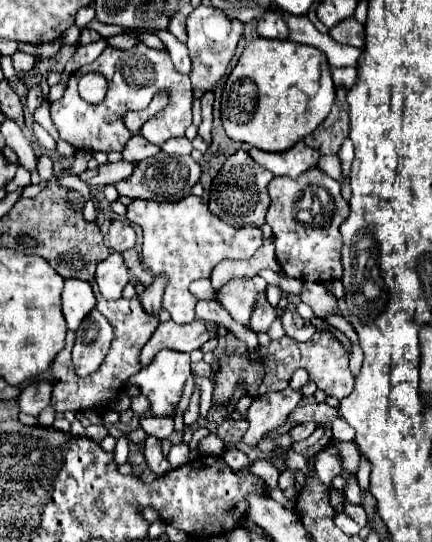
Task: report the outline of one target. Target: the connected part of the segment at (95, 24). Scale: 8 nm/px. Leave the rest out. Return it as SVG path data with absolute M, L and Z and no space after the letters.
M96 19L92 20L92 22L88 24L87 28L95 30L102 37L109 37L116 34L123 34L125 32L125 29L120 28L119 26L102 24L98 22L98 20Z

